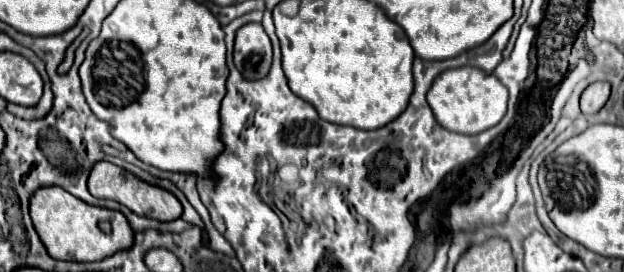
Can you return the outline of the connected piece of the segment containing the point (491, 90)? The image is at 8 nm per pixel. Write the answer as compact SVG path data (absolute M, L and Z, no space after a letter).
M460 67L444 71L428 91L428 103L436 115L436 121L448 129L462 135L478 135L502 121L506 115L508 89L494 77L478 67Z

